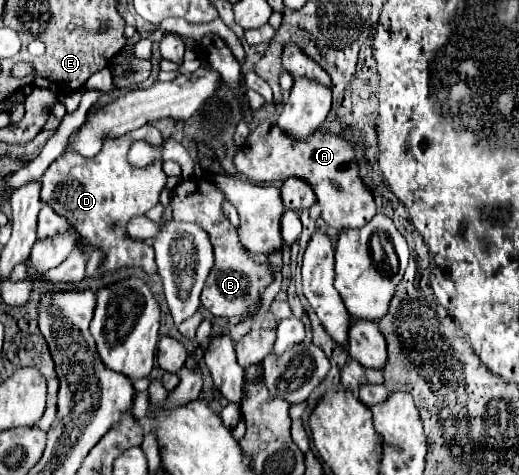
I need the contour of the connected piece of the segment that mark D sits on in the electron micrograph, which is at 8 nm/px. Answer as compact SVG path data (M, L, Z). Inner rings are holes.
M146 124L126 136L104 140L102 152L86 160L78 152L64 152L54 160L54 168L48 168L42 176L42 202L50 204L58 216L66 218L76 232L92 248L102 250L106 256L100 264L100 274L112 274L122 268L140 268L146 274L156 274L154 248L144 240L134 240L126 234L126 224L134 216L142 216L158 204L160 192L166 186L166 174L162 170L162 160L154 160L146 168L134 168L126 160L126 152L134 140L146 140L154 148L162 148L162 134ZM116 224L116 228L112 228Z

